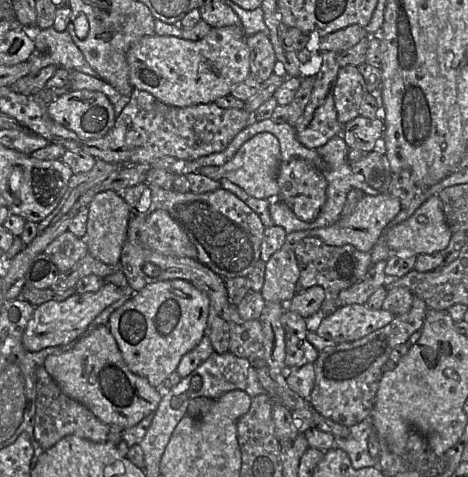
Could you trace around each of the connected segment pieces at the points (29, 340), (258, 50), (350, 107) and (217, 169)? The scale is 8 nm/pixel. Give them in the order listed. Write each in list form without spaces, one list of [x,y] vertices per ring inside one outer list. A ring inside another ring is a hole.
[[[107,282],[97,292],[75,293],[63,301],[48,301],[35,307],[22,336],[23,347],[30,352],[61,346],[77,340],[88,329],[90,323],[108,306],[125,295],[124,289]]]
[[[257,32],[247,36],[246,42],[250,51],[250,75],[263,83],[274,73],[277,61],[269,34]]]
[[[357,66],[340,67],[334,89],[338,121],[345,125],[359,115],[359,106],[368,93],[366,83]]]
[[[262,132],[246,141],[235,156],[223,166],[206,166],[201,168],[198,173],[217,181],[226,178],[253,197],[274,200],[278,198],[280,193],[277,175],[281,162],[278,138],[272,133]]]

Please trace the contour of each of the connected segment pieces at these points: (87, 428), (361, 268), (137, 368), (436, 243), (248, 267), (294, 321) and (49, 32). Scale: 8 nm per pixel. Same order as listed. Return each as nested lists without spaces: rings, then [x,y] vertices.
[[[44,365],[36,370],[36,392],[34,435],[44,450],[51,448],[68,435],[75,435],[95,443],[111,442],[117,446],[123,440],[123,428],[101,422],[85,405],[67,396]]]
[[[316,237],[302,239],[295,247],[295,256],[300,271],[295,288],[296,294],[312,286],[321,286],[325,291],[319,316],[335,312],[340,307],[339,293],[360,281],[372,266],[370,252],[359,251],[349,244],[331,246]]]
[[[183,279],[148,284],[134,293],[110,316],[108,327],[116,339],[128,368],[158,389],[174,371],[185,354],[205,335],[210,299],[207,294]]]
[[[433,195],[408,219],[388,229],[386,242],[392,253],[433,254],[444,250],[451,236],[441,200]]]
[[[143,182],[118,193],[129,206],[131,216],[150,214],[158,209],[167,211],[197,249],[197,260],[223,279],[246,277],[260,260],[266,227],[252,208],[223,187],[207,193],[181,193]]]
[[[288,309],[282,313],[280,320],[285,332],[286,371],[308,363],[314,364],[320,352],[306,338],[307,330],[312,329],[310,320]]]
[[[51,26],[45,29],[25,29],[25,31],[35,43],[35,49],[27,60],[28,75],[34,76],[45,66],[53,64],[69,71],[79,71],[99,77],[67,30],[59,32]]]

